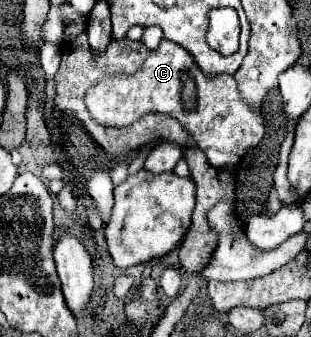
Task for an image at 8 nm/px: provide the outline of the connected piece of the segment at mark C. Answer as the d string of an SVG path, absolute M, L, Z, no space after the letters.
M161 40L161 44L151 50L151 54L147 56L147 60L143 62L143 66L139 68L139 72L135 76L111 76L103 82L99 82L97 86L89 88L87 92L87 106L91 116L103 124L103 126L129 126L135 120L139 120L145 114L169 114L173 118L177 118L187 132L195 138L197 146L205 152L209 164L217 170L221 170L223 166L229 166L233 162L239 162L249 148L257 146L257 142L263 138L263 118L261 112L257 108L251 108L243 102L239 90L237 90L237 82L231 74L203 74L201 68L197 66L197 62L193 60L193 56L179 44L171 42L171 40Z

